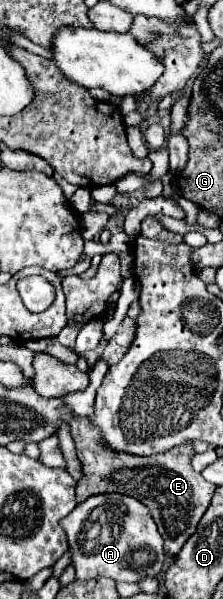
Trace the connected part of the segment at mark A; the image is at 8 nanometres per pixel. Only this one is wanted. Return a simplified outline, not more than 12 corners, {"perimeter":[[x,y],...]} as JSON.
{"perimeter":[[132,496],[60,520],[76,580],[156,578],[162,536]]}

